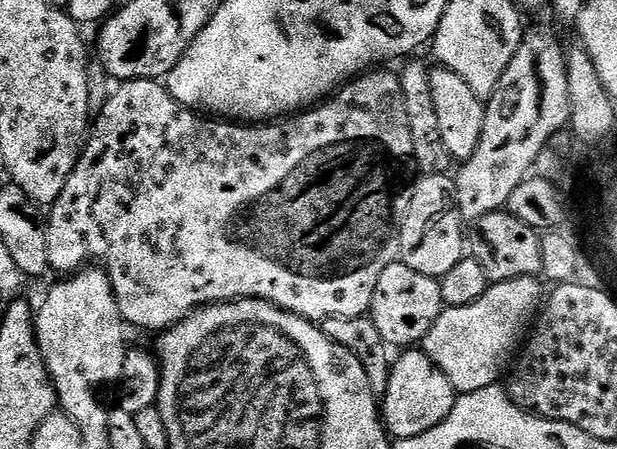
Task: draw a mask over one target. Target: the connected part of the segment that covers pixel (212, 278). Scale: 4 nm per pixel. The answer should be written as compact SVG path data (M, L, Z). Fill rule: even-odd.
M372 69L367 73L361 74L359 77L347 82L343 87L339 88L327 101L321 102L319 105L313 106L311 109L305 109L299 113L293 114L291 117L285 118L283 121L265 121L259 125L245 125L240 121L221 121L216 117L205 117L203 114L197 113L191 109L185 109L169 92L167 86L163 82L154 79L129 79L121 82L120 87L108 100L104 103L104 108L99 108L98 114L95 116L94 122L90 127L90 134L84 144L84 149L80 153L80 160L76 162L74 173L70 173L70 181L66 181L66 189L62 189L62 193L58 197L58 201L54 201L50 205L52 212L46 215L46 253L50 256L48 262L49 268L53 272L61 271L61 276L67 277L89 265L99 264L103 270L107 271L112 288L116 294L118 301L118 309L121 317L124 318L125 324L129 328L141 327L144 331L156 331L155 333L163 333L168 328L173 327L176 323L181 323L184 318L195 311L197 307L206 307L210 303L231 303L233 299L261 299L267 303L272 303L276 307L281 307L283 311L288 311L291 315L300 315L304 319L319 321L329 319L330 317L350 317L351 319L359 319L369 314L372 305L372 294L374 293L374 285L378 285L378 277L382 277L382 269L386 269L386 265L397 262L400 253L400 230L402 229L402 221L406 217L406 209L410 205L410 197L412 196L409 184L404 184L408 179L408 171L404 167L384 167L391 159L408 159L412 154L412 138L410 137L410 125L406 121L406 105L402 97L402 85L400 84L399 74L392 75L388 69ZM372 147L377 147L380 152L375 155Z

